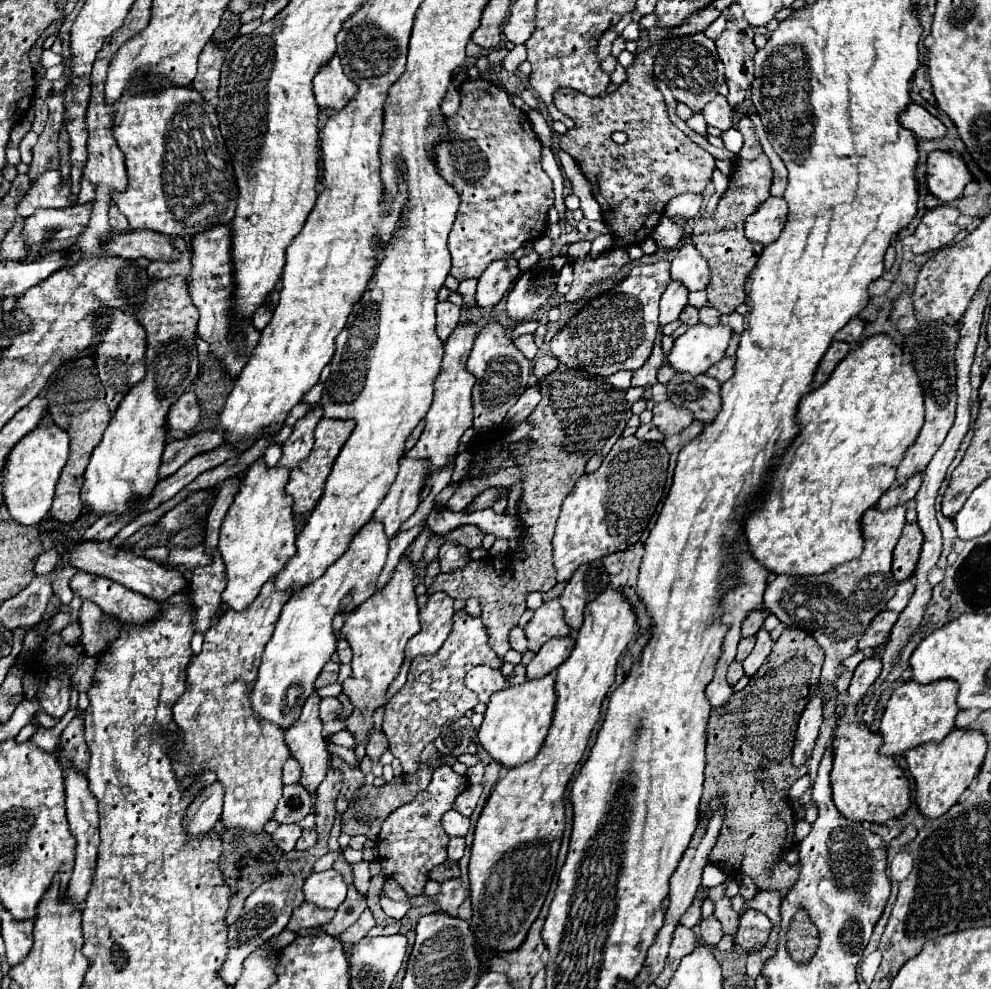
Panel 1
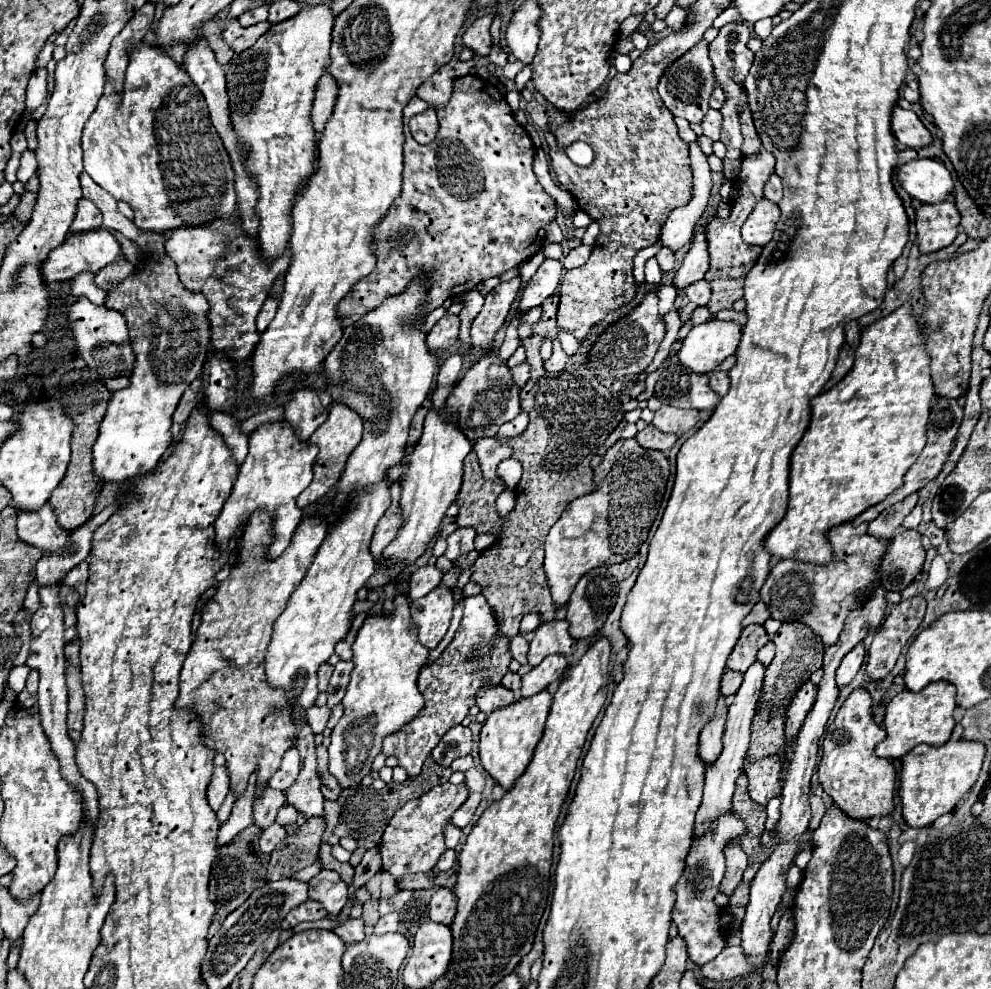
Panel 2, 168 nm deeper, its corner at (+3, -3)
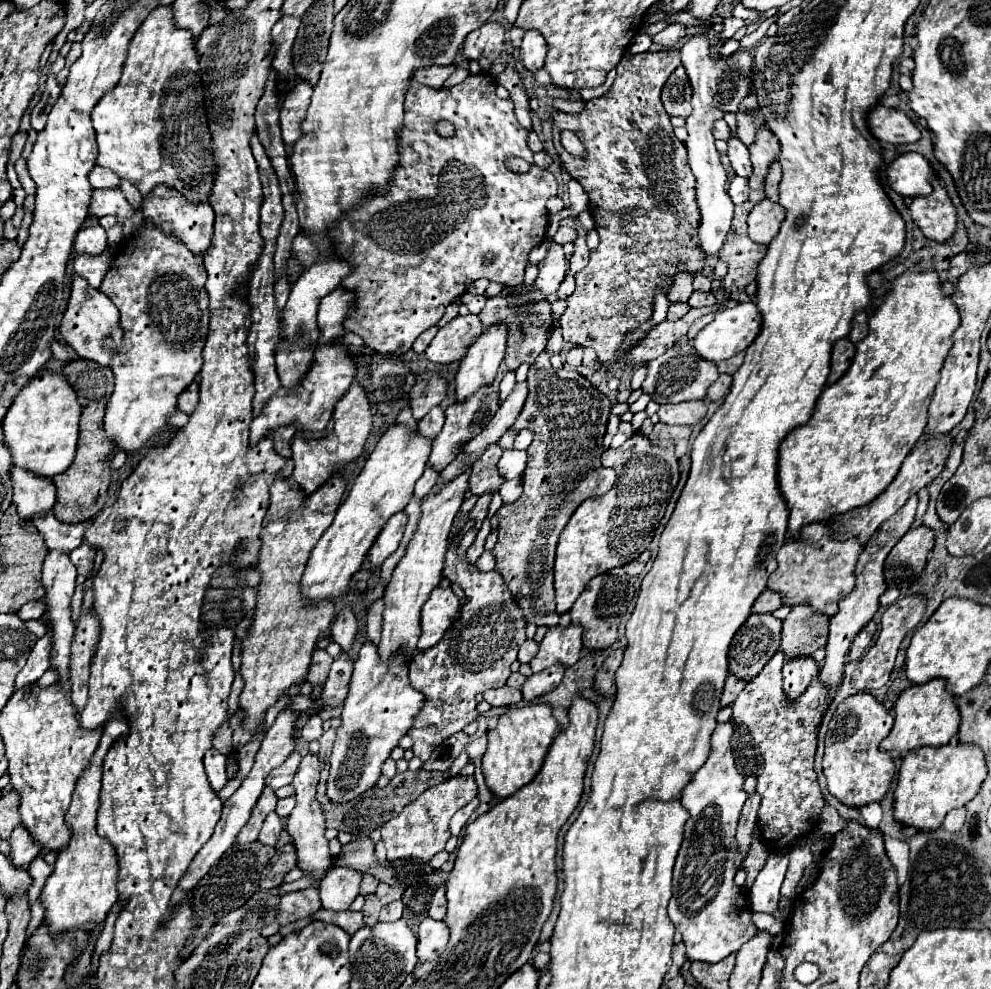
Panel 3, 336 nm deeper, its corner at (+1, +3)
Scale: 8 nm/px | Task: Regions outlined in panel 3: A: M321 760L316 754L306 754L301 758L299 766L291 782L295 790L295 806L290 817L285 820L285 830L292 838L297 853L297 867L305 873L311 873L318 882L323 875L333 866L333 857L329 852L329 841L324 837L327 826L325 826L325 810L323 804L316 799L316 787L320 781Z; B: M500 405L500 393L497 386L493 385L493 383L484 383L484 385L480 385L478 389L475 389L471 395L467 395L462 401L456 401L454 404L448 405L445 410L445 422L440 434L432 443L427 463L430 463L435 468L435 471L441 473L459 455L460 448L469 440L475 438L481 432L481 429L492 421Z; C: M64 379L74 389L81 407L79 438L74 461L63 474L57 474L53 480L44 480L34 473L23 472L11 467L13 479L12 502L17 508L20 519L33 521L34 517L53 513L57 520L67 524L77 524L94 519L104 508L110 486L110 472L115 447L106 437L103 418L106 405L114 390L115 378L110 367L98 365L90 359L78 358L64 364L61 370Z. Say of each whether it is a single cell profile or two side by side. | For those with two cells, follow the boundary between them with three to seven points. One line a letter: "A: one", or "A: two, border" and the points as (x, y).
A: one
B: one
C: two, border (52, 480), (56, 490), (55, 499), (52, 503), (53, 512)

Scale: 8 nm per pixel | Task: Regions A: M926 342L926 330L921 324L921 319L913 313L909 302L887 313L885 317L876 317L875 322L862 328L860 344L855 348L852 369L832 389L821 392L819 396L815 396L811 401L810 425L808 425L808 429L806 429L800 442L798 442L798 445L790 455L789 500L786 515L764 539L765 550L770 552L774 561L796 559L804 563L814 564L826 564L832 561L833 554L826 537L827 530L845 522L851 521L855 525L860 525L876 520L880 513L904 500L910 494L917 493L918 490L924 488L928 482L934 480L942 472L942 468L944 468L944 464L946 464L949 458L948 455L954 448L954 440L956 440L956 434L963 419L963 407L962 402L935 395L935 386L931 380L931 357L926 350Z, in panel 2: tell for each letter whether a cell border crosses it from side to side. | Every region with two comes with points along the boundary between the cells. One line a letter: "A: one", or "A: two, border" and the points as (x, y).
A: two, border (936, 396), (929, 409), (925, 443), (904, 475), (903, 483), (850, 520)

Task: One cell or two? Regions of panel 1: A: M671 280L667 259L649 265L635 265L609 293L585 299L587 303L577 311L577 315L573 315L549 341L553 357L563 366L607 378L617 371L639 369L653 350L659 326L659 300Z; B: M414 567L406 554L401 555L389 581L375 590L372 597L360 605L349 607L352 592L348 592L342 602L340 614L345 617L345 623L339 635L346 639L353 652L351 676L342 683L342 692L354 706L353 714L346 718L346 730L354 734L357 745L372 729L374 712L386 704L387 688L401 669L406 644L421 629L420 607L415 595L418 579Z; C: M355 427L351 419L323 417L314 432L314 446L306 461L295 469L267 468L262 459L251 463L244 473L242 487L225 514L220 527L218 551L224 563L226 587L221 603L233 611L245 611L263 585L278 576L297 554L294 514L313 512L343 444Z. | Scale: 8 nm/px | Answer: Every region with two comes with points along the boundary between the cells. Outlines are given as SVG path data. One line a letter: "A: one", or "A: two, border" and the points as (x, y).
A: one
B: one
C: two, border (290, 470), (287, 483), (284, 486), (284, 492), (291, 498), (291, 510), (294, 513)

